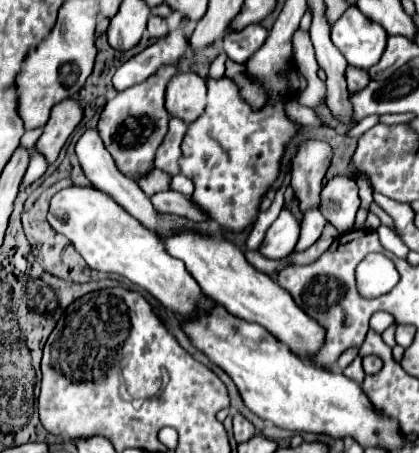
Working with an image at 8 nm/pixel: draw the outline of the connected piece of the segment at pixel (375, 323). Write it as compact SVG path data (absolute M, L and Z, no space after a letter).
M378 311L378 313L374 313L372 315L372 319L370 319L370 327L376 331L376 333L382 333L388 325L392 325L394 323L394 317L390 315L390 313L384 313L384 311Z

